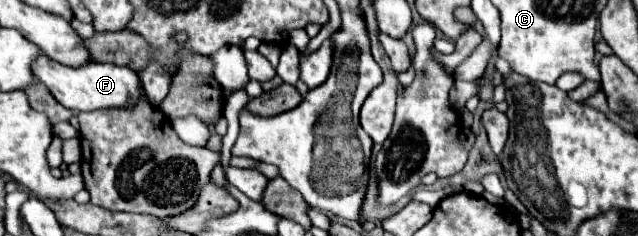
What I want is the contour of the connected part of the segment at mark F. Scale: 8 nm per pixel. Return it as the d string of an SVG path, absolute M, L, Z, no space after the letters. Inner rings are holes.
M42 55L34 65L30 67L34 77L42 81L54 99L62 103L64 107L72 111L96 111L96 109L110 109L110 107L128 107L138 101L140 95L140 79L138 73L126 67L110 65L110 63L96 63L88 61L88 65L80 67L68 67L58 61L52 61L50 57Z

